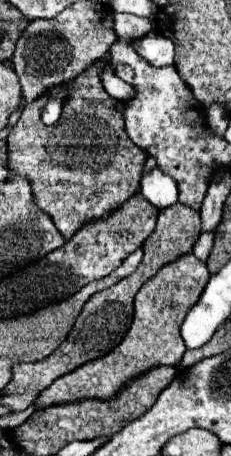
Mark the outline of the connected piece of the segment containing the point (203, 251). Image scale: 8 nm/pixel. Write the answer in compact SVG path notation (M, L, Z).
M208 231L208 233L200 233L196 245L194 245L194 255L200 259L200 261L206 261L210 251L212 251L212 239L214 239L214 231Z

